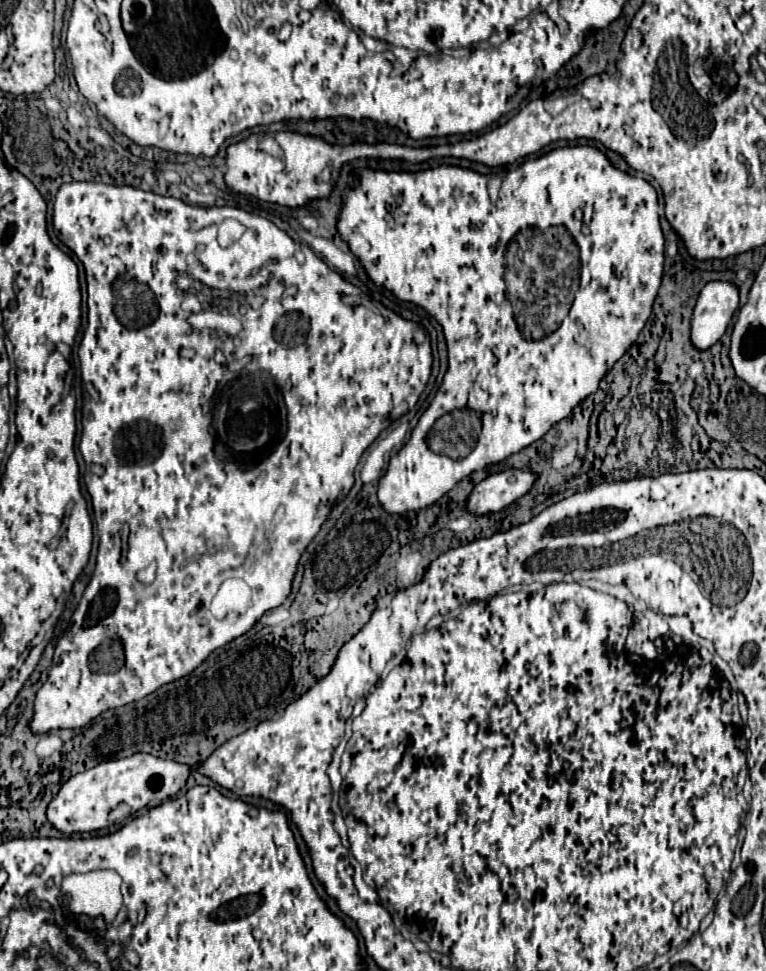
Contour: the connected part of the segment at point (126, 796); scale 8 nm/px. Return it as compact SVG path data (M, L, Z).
M134 753L126 759L106 759L90 771L72 775L48 805L48 821L62 833L86 833L108 825L108 813L126 803L132 811L146 807L150 801L164 801L176 795L188 779L188 767L170 759L148 753Z

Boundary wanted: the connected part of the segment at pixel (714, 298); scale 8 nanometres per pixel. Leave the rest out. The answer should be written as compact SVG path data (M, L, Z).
M708 283L696 301L690 321L690 343L698 351L710 349L726 333L734 311L738 309L738 289L732 283Z

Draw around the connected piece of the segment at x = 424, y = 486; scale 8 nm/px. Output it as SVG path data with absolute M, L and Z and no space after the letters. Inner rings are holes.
M562 147L562 149L552 149L550 153L544 153L542 157L528 159L526 163L522 163L520 167L516 167L514 171L508 171L504 175L496 201L492 201L490 195L488 195L488 177L486 175L480 175L480 173L474 173L474 171L468 171L468 169L460 169L460 167L442 165L442 167L426 169L426 171L420 171L420 173L384 173L384 171L360 169L360 185L354 191L350 191L346 195L346 199L344 199L344 209L342 209L340 219L338 219L338 231L340 231L342 239L350 245L350 251L360 259L360 263L368 271L370 279L376 285L382 285L382 287L390 289L398 299L422 305L444 327L444 337L446 337L446 343L448 343L448 371L444 375L442 387L438 389L438 393L432 399L430 407L420 417L418 425L414 427L410 441L390 459L388 471L380 479L378 499L380 499L382 507L388 513L418 511L418 509L424 509L428 505L434 505L440 497L444 497L456 483L460 483L470 473L480 471L480 469L484 469L488 465L500 463L506 457L518 453L520 449L524 449L524 447L532 445L534 441L538 441L540 437L544 437L544 433L554 423L558 423L564 417L568 417L576 405L580 405L584 399L588 399L592 393L596 393L600 381L612 371L612 367L622 359L622 355L634 345L634 341L638 339L638 335L644 329L646 321L650 319L652 305L654 305L654 299L658 295L658 287L660 287L660 281L662 281L662 267L664 267L664 237L662 237L662 229L660 229L660 221L658 221L658 197L656 197L654 187L650 183L646 183L644 179L630 177L630 175L618 171L616 167L610 165L606 155L602 155L594 147ZM524 225L538 227L538 229L564 225L568 229L568 233L572 235L572 239L576 241L576 245L580 247L580 263L582 263L580 289L578 289L576 299L574 299L574 303L570 307L570 313L564 317L560 327L550 337L546 337L542 341L534 341L534 343L526 341L520 335L520 331L516 327L516 321L514 321L514 315L512 315L511 303L506 297L506 285L504 285L504 255L506 255L506 247L508 247L510 239ZM452 409L474 409L474 411L482 413L482 435L478 439L478 445L468 457L458 459L458 461L454 461L454 459L450 459L446 455L438 455L438 453L430 451L428 445L426 445L426 433L430 431L434 421L438 417L442 417L444 413L450 413Z

